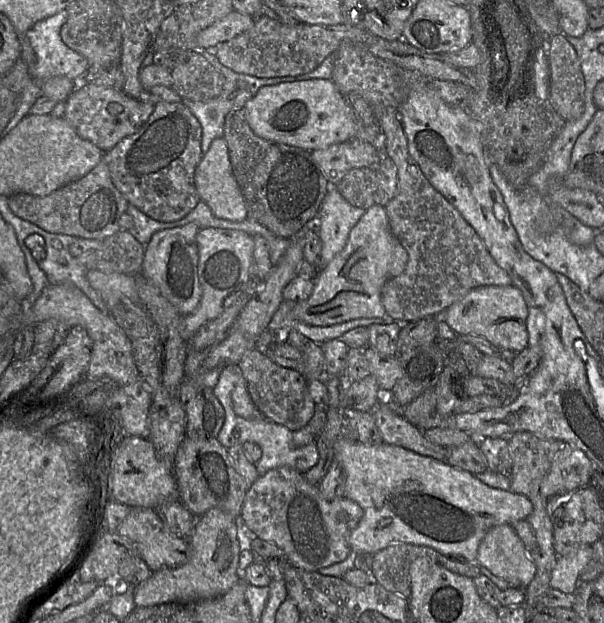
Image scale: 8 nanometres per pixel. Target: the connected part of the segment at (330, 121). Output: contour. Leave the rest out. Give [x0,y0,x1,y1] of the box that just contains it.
[244,79,357,151]

